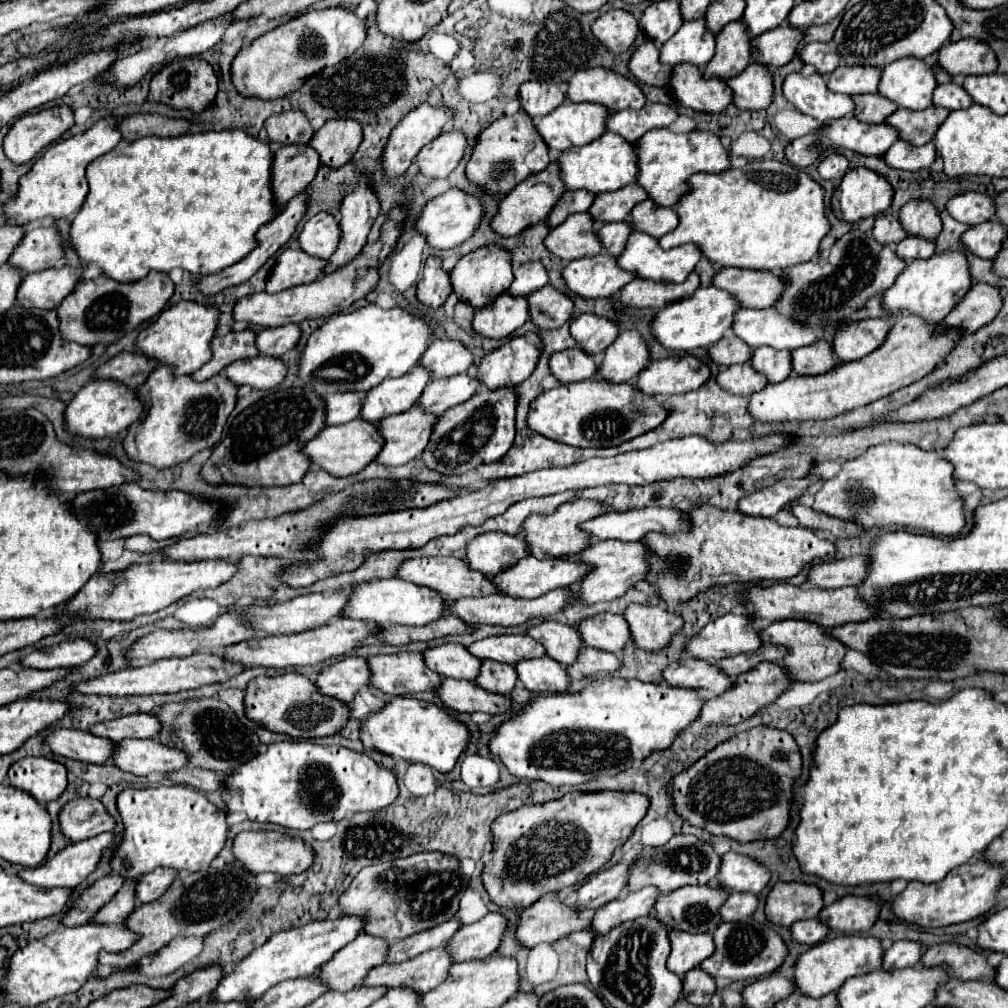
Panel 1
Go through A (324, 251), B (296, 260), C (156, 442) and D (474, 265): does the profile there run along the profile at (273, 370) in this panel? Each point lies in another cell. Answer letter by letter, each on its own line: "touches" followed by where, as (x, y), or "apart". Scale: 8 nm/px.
A: apart
B: apart
C: touches (231, 380)
D: apart

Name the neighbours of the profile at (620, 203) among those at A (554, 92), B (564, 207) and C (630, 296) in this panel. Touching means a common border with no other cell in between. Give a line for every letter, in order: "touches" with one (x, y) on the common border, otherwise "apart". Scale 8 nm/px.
A: apart
B: touches (592, 203)
C: apart

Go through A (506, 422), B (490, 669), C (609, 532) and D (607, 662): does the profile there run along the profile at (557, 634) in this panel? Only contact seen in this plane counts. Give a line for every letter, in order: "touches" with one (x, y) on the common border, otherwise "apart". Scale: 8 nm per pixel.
A: apart
B: apart
C: apart
D: touches (575, 658)

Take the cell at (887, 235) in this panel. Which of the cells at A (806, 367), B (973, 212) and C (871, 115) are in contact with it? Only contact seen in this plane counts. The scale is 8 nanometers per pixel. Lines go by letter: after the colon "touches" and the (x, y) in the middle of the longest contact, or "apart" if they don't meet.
A: apart
B: apart
C: apart

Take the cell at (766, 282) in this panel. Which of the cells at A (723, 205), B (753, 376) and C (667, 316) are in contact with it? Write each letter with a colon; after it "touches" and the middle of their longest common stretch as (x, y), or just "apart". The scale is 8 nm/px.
A: touches (750, 269)
B: apart
C: touches (728, 291)

